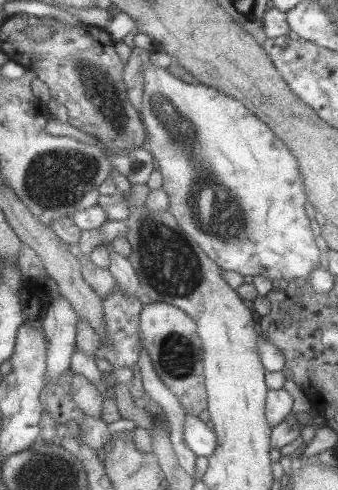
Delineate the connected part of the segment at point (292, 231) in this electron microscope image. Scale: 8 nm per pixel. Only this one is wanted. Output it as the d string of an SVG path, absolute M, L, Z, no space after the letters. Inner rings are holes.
M150 60L143 63L141 69L143 69L145 85L140 117L147 131L146 147L154 155L157 169L159 169L163 177L162 188L167 192L170 201L169 212L175 216L177 222L190 235L190 238L201 247L201 250L223 270L237 272L243 277L261 275L274 283L285 280L288 283L297 283L299 285L306 282L315 269L321 269L320 259L322 256L319 247L316 245L316 237L311 232L309 217L305 212L305 203L307 203L306 189L299 171L297 158L293 156L285 142L265 122L249 112L249 109L243 105L243 102L201 83L197 85L185 83L171 75L167 68L156 67Z

